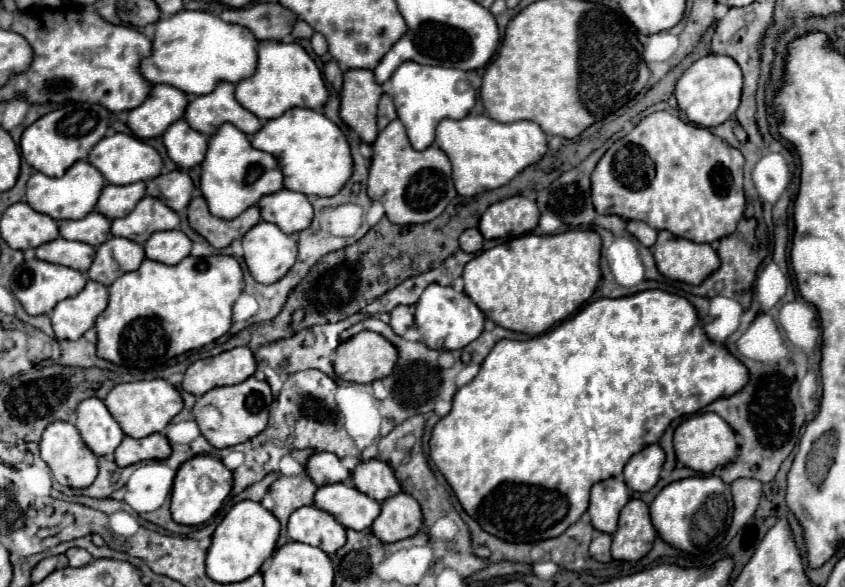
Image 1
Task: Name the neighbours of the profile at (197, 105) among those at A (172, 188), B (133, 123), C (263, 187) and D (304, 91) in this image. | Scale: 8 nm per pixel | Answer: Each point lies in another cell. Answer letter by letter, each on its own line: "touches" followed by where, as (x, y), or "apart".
A: apart
B: touches (185, 107)
C: touches (233, 125)
D: touches (245, 107)

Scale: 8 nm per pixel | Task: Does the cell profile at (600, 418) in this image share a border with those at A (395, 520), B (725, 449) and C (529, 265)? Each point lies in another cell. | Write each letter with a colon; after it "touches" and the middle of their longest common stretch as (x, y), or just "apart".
A: apart
B: touches (693, 414)
C: touches (558, 323)

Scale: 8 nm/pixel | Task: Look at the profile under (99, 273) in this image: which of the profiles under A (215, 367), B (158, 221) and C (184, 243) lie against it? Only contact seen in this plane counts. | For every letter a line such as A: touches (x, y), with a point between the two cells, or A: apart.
A: apart
B: touches (127, 239)
C: touches (143, 251)

